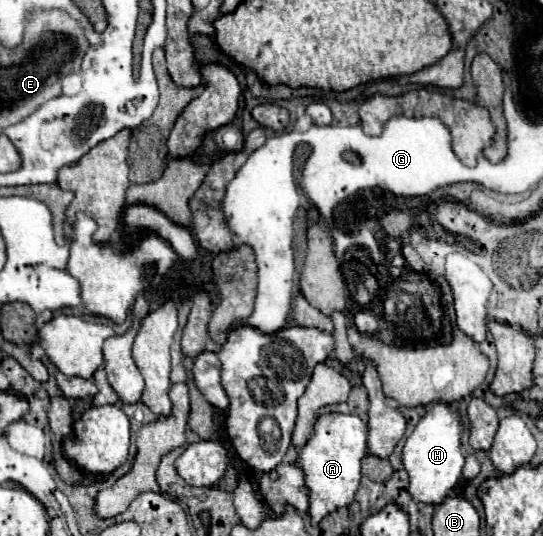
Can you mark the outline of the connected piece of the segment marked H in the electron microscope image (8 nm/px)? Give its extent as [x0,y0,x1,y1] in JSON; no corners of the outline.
[402,403,464,505]

